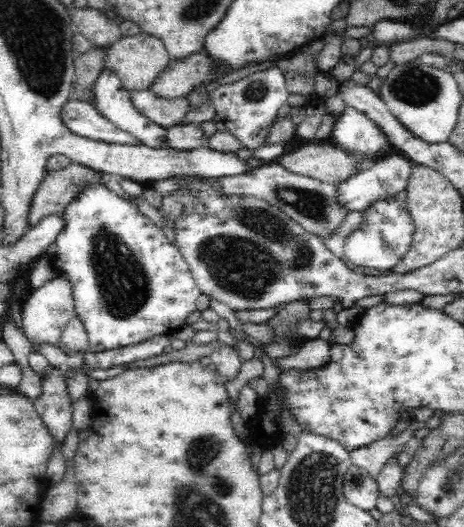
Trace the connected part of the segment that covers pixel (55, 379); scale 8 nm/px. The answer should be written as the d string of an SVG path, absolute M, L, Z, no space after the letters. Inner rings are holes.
M33 353L28 362L36 374L46 375L46 379L41 379L42 397L34 401L34 408L42 417L56 445L61 445L66 432L73 428L73 405L64 382L65 375L60 370L54 369L44 355Z

